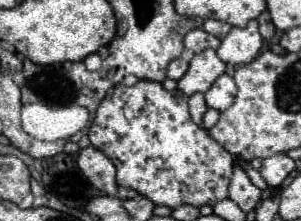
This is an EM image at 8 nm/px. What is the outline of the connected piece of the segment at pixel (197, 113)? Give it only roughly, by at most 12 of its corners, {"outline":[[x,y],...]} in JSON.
{"outline":[[202,93],[190,95],[190,115],[202,125],[202,117],[208,109]]}

